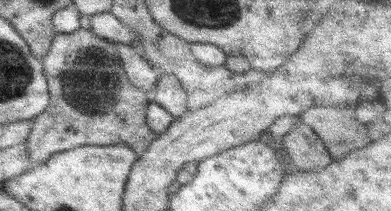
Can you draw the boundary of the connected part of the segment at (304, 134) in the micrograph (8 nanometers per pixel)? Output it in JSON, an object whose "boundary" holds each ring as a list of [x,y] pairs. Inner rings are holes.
{"boundary":[[[304,122],[295,125],[283,139],[293,165],[300,170],[320,169],[333,162],[323,141]]]}

